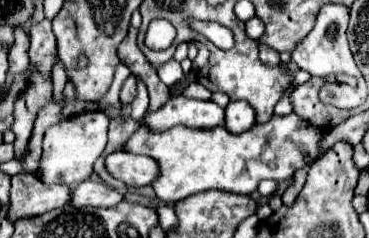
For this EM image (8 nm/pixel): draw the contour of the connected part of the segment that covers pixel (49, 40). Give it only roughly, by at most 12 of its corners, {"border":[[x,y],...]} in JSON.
{"border":[[43,20],[29,32],[31,62],[49,76],[57,42],[51,22]]}

